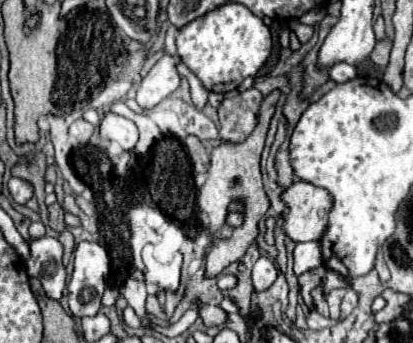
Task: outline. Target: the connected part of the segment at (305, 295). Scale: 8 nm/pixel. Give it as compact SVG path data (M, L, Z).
M320 266L304 272L299 276L299 285L301 289L301 296L305 300L305 304L313 310L313 302L311 302L311 291L316 287L316 281L324 281L326 279L325 267Z

